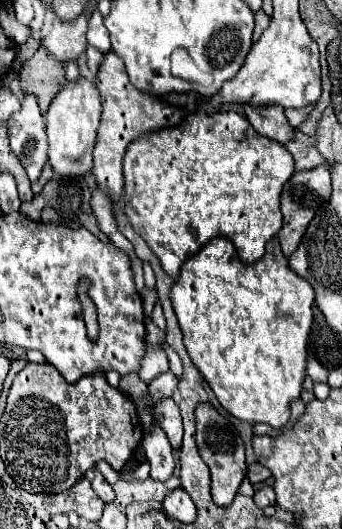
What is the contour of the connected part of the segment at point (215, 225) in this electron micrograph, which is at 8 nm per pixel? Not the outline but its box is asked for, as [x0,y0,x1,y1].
[123,111,293,279]

